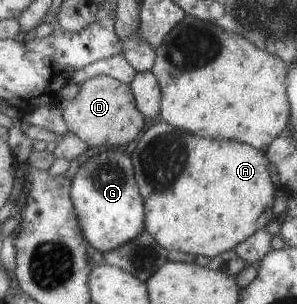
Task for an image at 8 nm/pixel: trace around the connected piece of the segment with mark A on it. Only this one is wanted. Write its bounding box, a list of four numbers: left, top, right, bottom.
[130,120,278,258]

